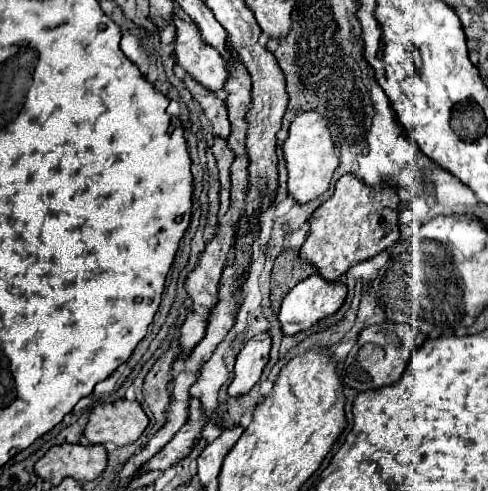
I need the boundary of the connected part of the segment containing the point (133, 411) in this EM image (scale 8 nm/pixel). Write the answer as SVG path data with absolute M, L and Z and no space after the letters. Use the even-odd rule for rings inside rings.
M121 398L109 404L97 404L91 410L85 436L91 444L113 442L125 446L135 442L147 428L149 418L137 400Z

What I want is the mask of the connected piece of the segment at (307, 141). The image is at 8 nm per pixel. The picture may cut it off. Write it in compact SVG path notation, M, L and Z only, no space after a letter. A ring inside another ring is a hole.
M303 112L291 122L289 138L283 142L283 156L289 170L287 190L295 204L303 206L311 200L317 200L321 194L329 190L329 182L339 164L339 158L333 154L333 140L329 128L317 112Z

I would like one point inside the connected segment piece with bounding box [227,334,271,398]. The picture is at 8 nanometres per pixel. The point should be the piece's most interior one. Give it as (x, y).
(254, 355)

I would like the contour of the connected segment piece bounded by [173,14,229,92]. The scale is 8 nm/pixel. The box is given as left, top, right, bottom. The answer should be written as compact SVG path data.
M175 14L175 58L177 64L201 86L205 86L211 92L217 92L227 82L227 66L223 58L215 52L215 48L207 46L201 40L199 30L189 18L181 18Z

